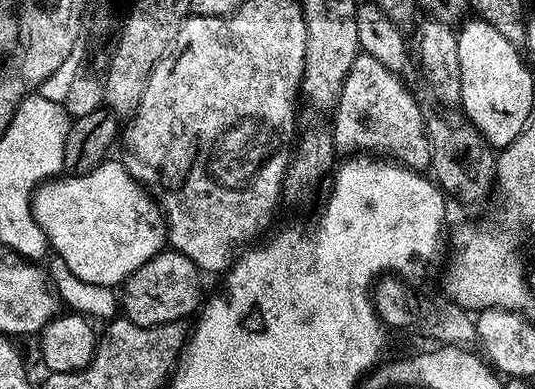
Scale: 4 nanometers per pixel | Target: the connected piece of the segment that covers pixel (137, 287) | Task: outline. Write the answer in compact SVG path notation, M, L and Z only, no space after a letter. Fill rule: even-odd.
M171 249L160 251L150 261L146 261L146 265L134 269L134 273L130 273L130 277L124 280L122 284L124 292L121 290L118 295L118 303L122 308L123 318L129 319L134 325L153 327L163 323L179 323L187 320L187 315L193 314L192 316L195 316L202 303L200 278L202 278L202 272L200 268L194 265L194 261L190 261L190 257Z

